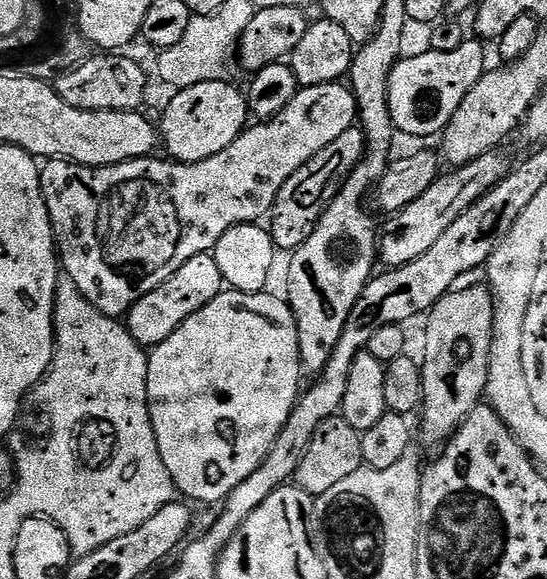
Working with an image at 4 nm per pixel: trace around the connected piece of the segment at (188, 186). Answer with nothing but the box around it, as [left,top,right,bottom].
[40,81,358,318]

